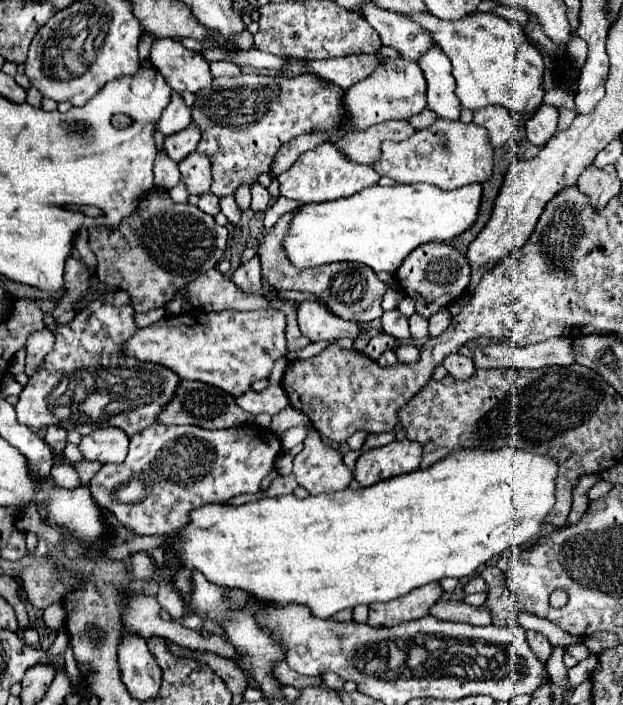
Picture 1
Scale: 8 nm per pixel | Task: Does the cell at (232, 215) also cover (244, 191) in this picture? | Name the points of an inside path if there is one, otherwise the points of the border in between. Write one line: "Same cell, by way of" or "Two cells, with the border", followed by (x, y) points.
Two cells, with the border (233, 194), (234, 198), (236, 199), (236, 204), (238, 204), (238, 208), (240, 208), (240, 210), (242, 210), (243, 213)

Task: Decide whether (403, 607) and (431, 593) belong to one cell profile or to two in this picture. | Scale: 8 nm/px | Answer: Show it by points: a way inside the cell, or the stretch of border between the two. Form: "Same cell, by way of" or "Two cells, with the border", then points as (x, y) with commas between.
Same cell, by way of (417, 601)

